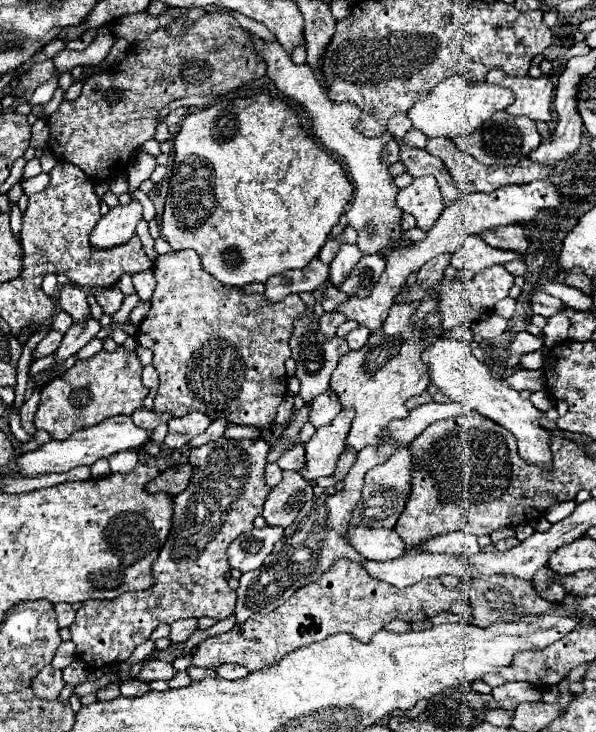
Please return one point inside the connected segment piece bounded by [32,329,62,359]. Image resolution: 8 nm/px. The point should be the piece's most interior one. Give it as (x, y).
(52, 340)

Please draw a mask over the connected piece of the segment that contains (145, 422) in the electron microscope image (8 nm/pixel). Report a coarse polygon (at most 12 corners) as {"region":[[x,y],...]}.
{"region":[[146,407],[132,413],[134,423],[154,429],[168,417]]}

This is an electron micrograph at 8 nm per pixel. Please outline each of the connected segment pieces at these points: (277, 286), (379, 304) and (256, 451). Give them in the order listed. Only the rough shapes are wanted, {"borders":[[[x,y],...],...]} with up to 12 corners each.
{"borders":[[[314,257],[266,281],[264,297],[278,303],[290,293],[316,291],[330,265]],[[548,181],[468,193],[424,241],[386,257],[366,299],[334,311],[380,333],[396,295],[426,261],[464,237],[558,209]],[[262,439],[190,451],[154,585],[86,601],[70,625],[90,669],[160,623],[226,619],[226,547],[272,487]]]}

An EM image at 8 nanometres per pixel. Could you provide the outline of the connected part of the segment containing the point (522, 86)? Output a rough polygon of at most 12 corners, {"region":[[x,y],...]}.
{"region":[[490,71],[486,83],[512,89],[508,115],[550,121],[550,77]]}

